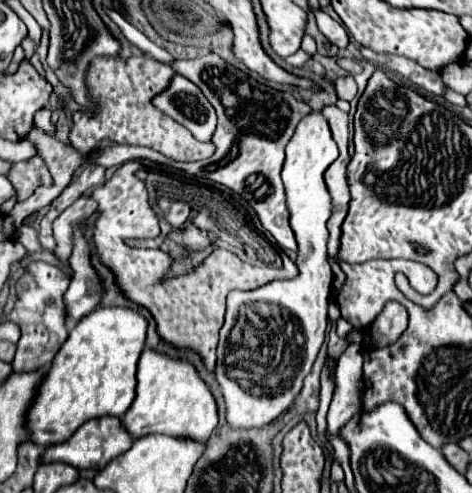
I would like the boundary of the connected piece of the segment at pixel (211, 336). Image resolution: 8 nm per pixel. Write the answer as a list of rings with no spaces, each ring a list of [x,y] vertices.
[[[140,161],[124,163],[116,169],[110,181],[92,191],[92,197],[98,201],[98,217],[92,227],[96,251],[100,259],[118,275],[118,283],[126,297],[150,309],[158,323],[158,333],[176,347],[190,347],[198,351],[206,369],[212,371],[216,363],[218,331],[220,325],[224,325],[226,295],[234,289],[256,289],[274,279],[296,277],[298,269],[288,257],[284,257],[282,269],[270,269],[245,263],[228,249],[216,249],[190,273],[174,279],[162,279],[162,269],[168,269],[174,257],[158,249],[138,249],[128,245],[128,241],[134,239],[160,235],[160,219],[148,199],[146,183],[136,177],[138,169],[142,169]]]

